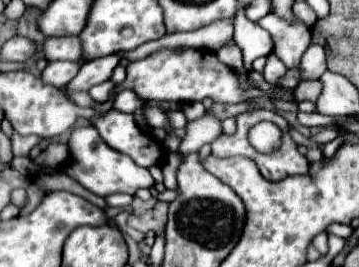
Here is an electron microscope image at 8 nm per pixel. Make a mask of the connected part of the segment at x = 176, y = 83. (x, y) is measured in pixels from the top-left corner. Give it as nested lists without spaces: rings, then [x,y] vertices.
[[[175,48],[175,50],[159,50],[143,60],[137,60],[137,62],[129,62],[127,64],[127,76],[125,80],[115,86],[115,94],[111,94],[109,102],[107,104],[113,104],[115,96],[121,92],[121,90],[133,90],[141,100],[173,100],[173,102],[179,102],[179,104],[189,104],[189,102],[199,102],[203,98],[211,98],[213,102],[223,102],[223,104],[235,104],[235,102],[241,102],[241,100],[249,100],[249,98],[255,98],[255,96],[261,96],[265,92],[261,92],[259,88],[255,90],[249,90],[249,92],[243,92],[239,90],[237,86],[237,76],[233,72],[233,68],[225,66],[223,62],[217,60],[215,52],[211,50],[195,50],[195,48]]]

